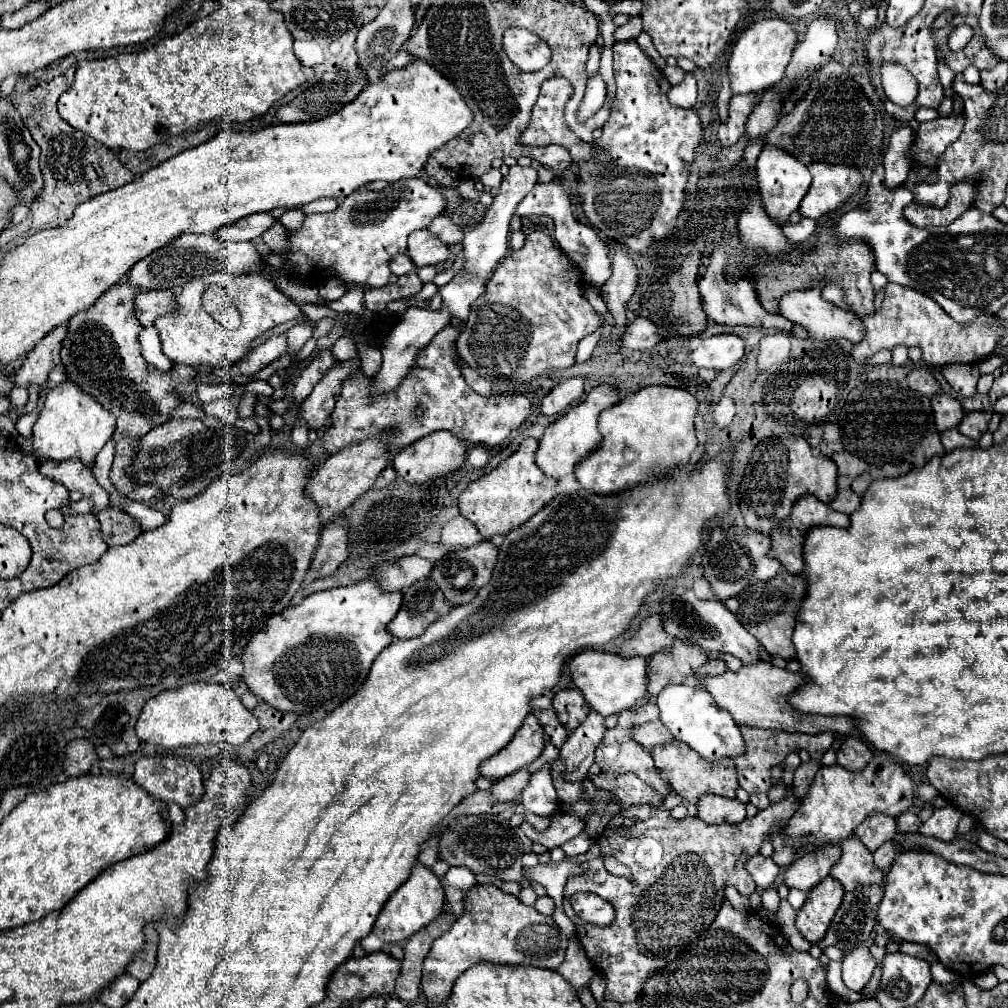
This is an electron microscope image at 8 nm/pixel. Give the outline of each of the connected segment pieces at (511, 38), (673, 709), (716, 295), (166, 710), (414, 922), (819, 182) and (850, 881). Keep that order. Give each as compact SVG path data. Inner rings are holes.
M517 27L507 29L503 37L503 47L509 59L521 71L539 71L551 59L549 45L527 29L517 29Z
M667 685L657 695L657 707L659 707L659 719L661 723L671 731L671 735L683 743L687 743L693 751L697 751L707 763L719 761L723 757L739 757L745 751L745 741L731 719L729 711L723 711L715 699L703 687L691 687L691 685Z
M719 247L713 251L711 255L711 263L707 273L699 279L699 291L701 291L701 305L703 311L707 313L707 317L719 325L751 325L751 327L775 327L781 329L785 333L793 331L793 323L789 319L785 319L783 315L771 315L767 311L763 311L763 307L759 307L757 303L757 295L755 295L754 282L748 278L740 278L735 283L729 283L723 277L723 269L727 263L727 255L725 251Z
M193 683L193 685L183 685L179 689L165 689L151 697L139 715L137 721L137 735L145 743L155 743L165 749L173 747L185 747L185 745L197 745L197 743L229 743L229 745L243 745L253 733L255 733L255 723L257 719L249 709L243 707L241 699L225 685L221 683Z
M415 863L413 873L385 903L385 907L381 909L373 925L373 931L361 941L361 947L367 953L373 953L373 951L381 951L381 947L387 943L399 943L399 941L409 939L419 929L427 927L435 917L439 917L439 913L443 911L443 903L445 903L445 895L443 895L443 885L439 877L429 867Z
M811 163L813 183L799 205L799 213L809 219L821 219L853 199L863 183L861 173L851 165Z
M857 837L841 841L841 851L841 859L833 865L829 875L837 879L845 891L853 891L857 885L883 881L885 873L873 863L873 853Z

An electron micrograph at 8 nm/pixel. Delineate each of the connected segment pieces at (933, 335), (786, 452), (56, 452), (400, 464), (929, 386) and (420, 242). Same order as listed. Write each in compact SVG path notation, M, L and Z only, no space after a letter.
M887 283L885 287L885 299L881 309L875 315L861 317L861 321L865 325L865 339L857 343L851 351L857 363L863 363L879 349L893 349L901 343L905 347L921 347L923 361L935 367L943 367L949 363L973 363L985 359L987 355L993 355L997 343L1005 335L1003 327L993 325L991 315L979 315L969 323L955 323L931 297L893 283Z
M791 435L783 439L767 437L757 443L739 483L737 497L745 525L753 531L769 535L771 527L775 527L775 523L783 521L791 513L795 499L799 499L801 495L815 495L819 501L829 503L835 497L835 491L837 465L833 463L833 459L815 455L803 437Z
M67 381L47 391L45 405L39 413L37 423L33 425L35 433L35 453L39 457L63 461L79 457L83 463L89 463L97 457L101 447L113 435L113 415L101 403L97 403L89 393L81 391L75 383Z
M435 431L403 449L393 459L395 471L409 483L443 477L463 465L465 445L447 431Z
M915 369L915 371L911 371L911 373L907 375L907 381L909 381L909 387L915 389L915 391L919 391L921 395L935 395L935 393L939 391L939 383L937 383L935 377L933 377L931 373L927 373L927 371Z
M427 229L415 231L409 235L409 249L407 255L417 267L425 265L439 265L445 263L451 255L451 247L443 245L435 235L431 235Z

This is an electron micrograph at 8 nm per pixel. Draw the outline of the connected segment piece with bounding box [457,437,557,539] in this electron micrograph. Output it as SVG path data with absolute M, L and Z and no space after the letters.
M531 437L525 439L511 457L501 461L491 473L469 483L467 489L459 495L457 505L461 515L477 527L483 539L491 539L497 533L507 535L515 527L529 521L543 505L547 505L555 497L557 483L555 479L547 479L543 471L539 471L539 467L535 465L535 451L537 441Z

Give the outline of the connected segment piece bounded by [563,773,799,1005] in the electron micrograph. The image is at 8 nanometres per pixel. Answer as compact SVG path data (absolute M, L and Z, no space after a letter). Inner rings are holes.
M601 773L593 775L591 781L597 789L607 789L617 795L623 807L651 805L655 809L649 819L635 821L625 833L617 833L617 829L611 827L601 843L601 855L585 861L581 865L585 871L567 879L565 883L565 895L595 893L611 903L615 909L613 923L593 925L579 919L563 895L563 907L565 913L569 911L567 915L575 923L579 943L595 969L605 971L607 975L605 999L613 999L623 1005L637 1001L649 973L671 963L679 951L683 951L715 921L727 883L749 883L749 895L757 889L755 881L745 869L745 863L751 855L759 853L773 825L787 825L787 819L791 819L795 807L799 807L799 801L789 789L783 801L769 805L753 819L743 819L739 825L709 825L699 817L687 817L681 821L673 819L669 809L661 809L663 795L631 773L621 777ZM607 855L613 855L617 861L627 865L631 875L611 875L603 867L603 857Z

